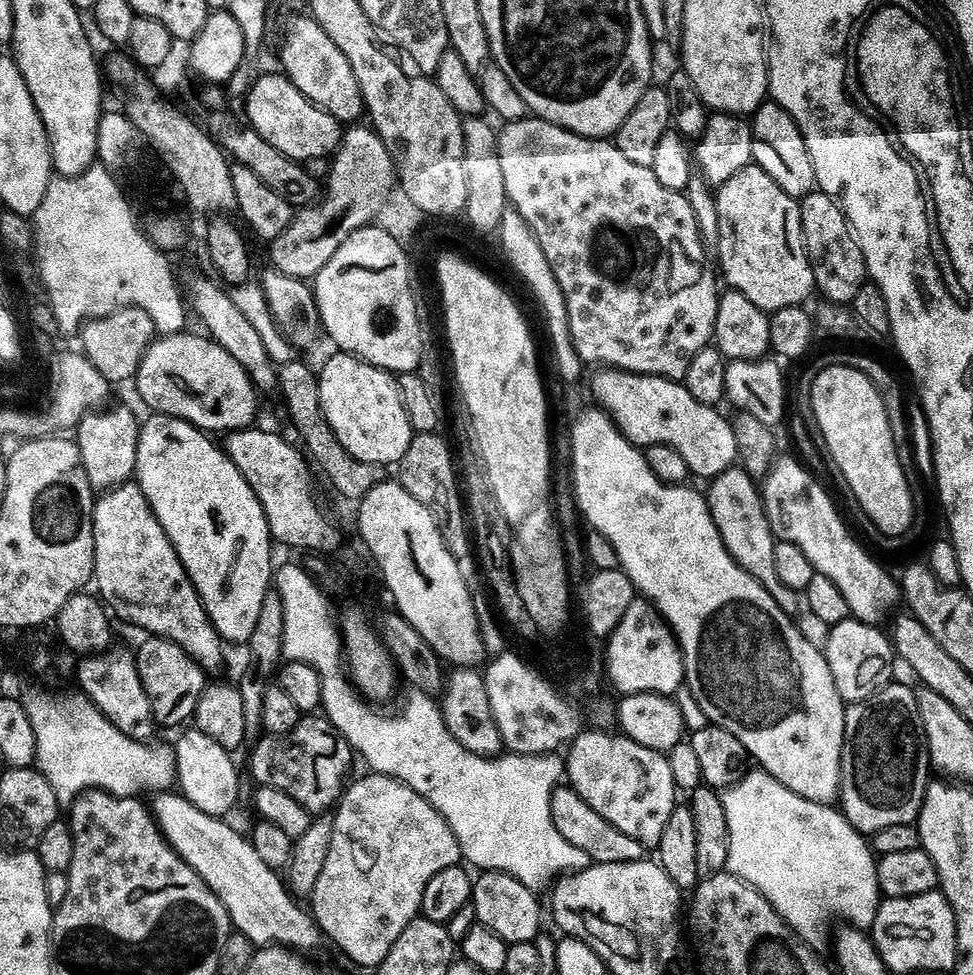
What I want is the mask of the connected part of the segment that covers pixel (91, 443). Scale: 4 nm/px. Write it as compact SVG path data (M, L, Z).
M114 408L92 413L76 429L76 441L83 466L93 492L103 494L129 483L137 468L137 446L140 441L140 420L128 408Z

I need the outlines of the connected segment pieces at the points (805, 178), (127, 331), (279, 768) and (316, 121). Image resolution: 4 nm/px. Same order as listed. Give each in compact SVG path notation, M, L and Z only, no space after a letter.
M775 102L761 104L759 110L751 117L752 125L752 159L759 168L766 170L786 194L803 198L811 194L817 187L814 174L814 162L810 158L810 150L806 150L806 142L800 133L800 127L786 109Z
M125 308L111 318L90 320L78 333L83 355L106 378L109 385L124 384L135 381L136 372L140 368L142 358L147 354L154 337L157 335L150 314L141 308Z
M304 718L300 725L285 736L265 735L255 741L252 752L252 776L261 788L282 790L290 794L306 811L313 814L328 814L339 805L349 783L348 771L352 768L354 753L351 746L342 738L342 734L327 718Z
M261 75L246 97L248 104L247 123L270 146L292 160L307 162L323 156L331 157L340 145L342 125L328 112L312 104L295 88L287 76Z

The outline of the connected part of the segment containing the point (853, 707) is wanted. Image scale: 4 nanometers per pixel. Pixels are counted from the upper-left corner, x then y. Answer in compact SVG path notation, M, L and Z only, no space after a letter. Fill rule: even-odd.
M893 682L888 685L887 688L884 688L879 692L877 696L872 696L869 700L864 700L861 704L848 704L846 711L844 713L844 757L842 758L842 766L840 767L840 798L839 803L842 805L842 811L845 818L850 821L850 823L855 826L858 831L864 833L865 837L872 838L872 835L875 832L884 832L887 828L900 828L903 824L912 824L915 825L917 821L920 819L920 811L922 810L922 802L926 798L926 790L928 789L928 785L934 776L934 767L932 765L931 754L928 752L928 736L924 733L924 726L922 720L922 714L919 712L919 698L915 691L908 689L906 685L899 684L899 682Z

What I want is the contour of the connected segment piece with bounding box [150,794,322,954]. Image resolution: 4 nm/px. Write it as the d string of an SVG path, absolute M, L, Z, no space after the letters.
M160 794L151 801L152 814L168 845L206 882L224 903L233 929L255 946L279 946L309 954L322 941L316 921L299 908L297 899L286 887L281 873L275 872L254 850L248 836L238 834L227 819L202 814L183 794Z

